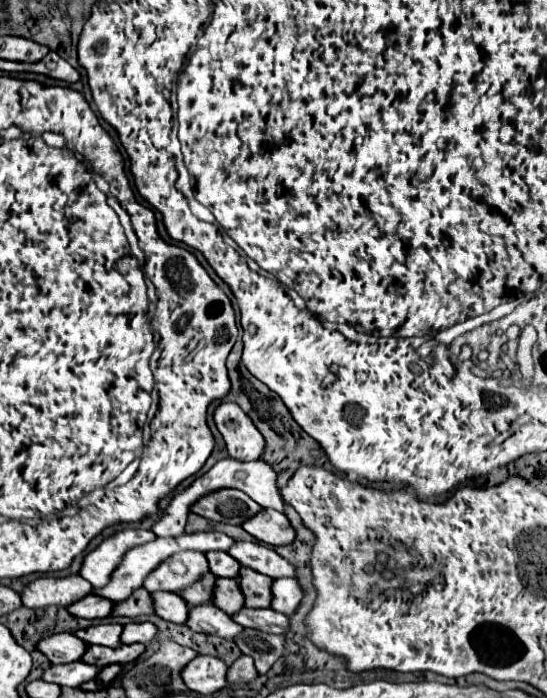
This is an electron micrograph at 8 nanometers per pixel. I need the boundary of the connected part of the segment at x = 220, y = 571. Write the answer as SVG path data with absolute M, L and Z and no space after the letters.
M209 551L209 553L205 553L205 557L209 559L209 571L215 577L237 577L241 565L229 553Z

